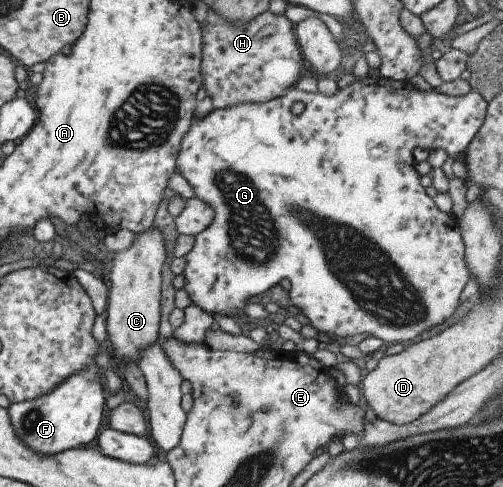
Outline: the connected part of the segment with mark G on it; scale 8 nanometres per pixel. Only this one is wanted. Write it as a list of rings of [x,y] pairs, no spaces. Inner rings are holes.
[[[365,75],[337,89],[333,95],[323,95],[318,92],[305,93],[291,86],[284,94],[267,102],[237,103],[212,109],[207,115],[191,121],[189,129],[185,131],[179,143],[175,169],[193,189],[193,197],[211,207],[213,219],[206,229],[195,236],[191,251],[183,256],[185,259],[182,272],[185,279],[183,289],[191,301],[190,305],[199,307],[211,317],[220,314],[241,320],[245,316],[243,309],[247,305],[245,302],[248,298],[261,294],[263,289],[267,291],[267,287],[279,284],[282,279],[287,279],[291,283],[288,297],[293,307],[301,311],[303,317],[309,321],[308,325],[314,327],[317,332],[334,338],[365,333],[369,337],[383,341],[386,346],[411,341],[424,330],[427,331],[444,322],[455,311],[456,305],[459,305],[459,295],[468,281],[469,271],[467,271],[467,265],[464,265],[465,245],[459,235],[458,221],[451,214],[439,211],[433,199],[427,197],[421,187],[420,177],[414,169],[416,162],[412,151],[416,147],[428,150],[444,148],[447,149],[449,157],[457,157],[464,153],[485,118],[486,102],[479,94],[470,90],[465,95],[443,95],[443,93],[437,93],[435,89],[421,91],[409,80],[389,80],[380,76]],[[293,103],[303,105],[303,111],[299,115],[291,113],[290,108]]]

